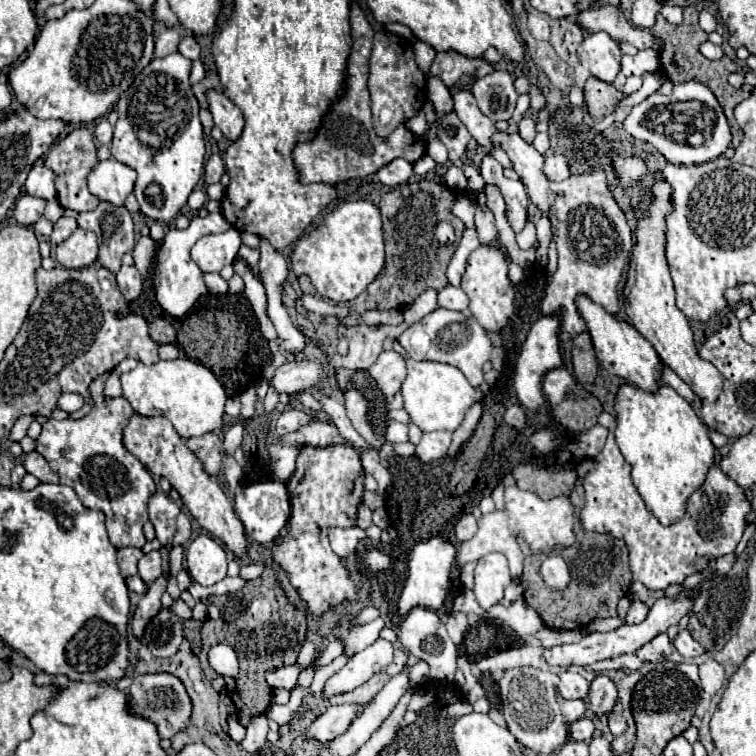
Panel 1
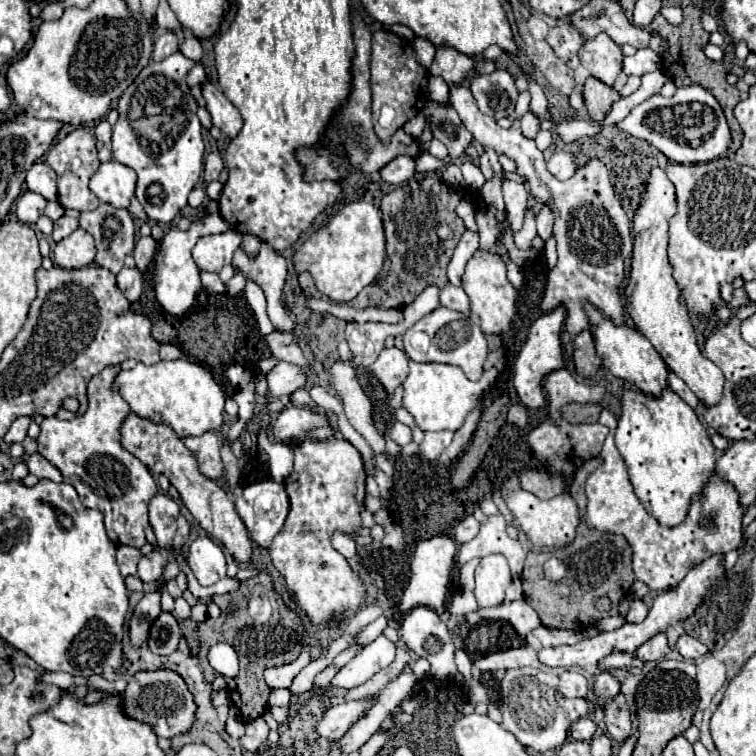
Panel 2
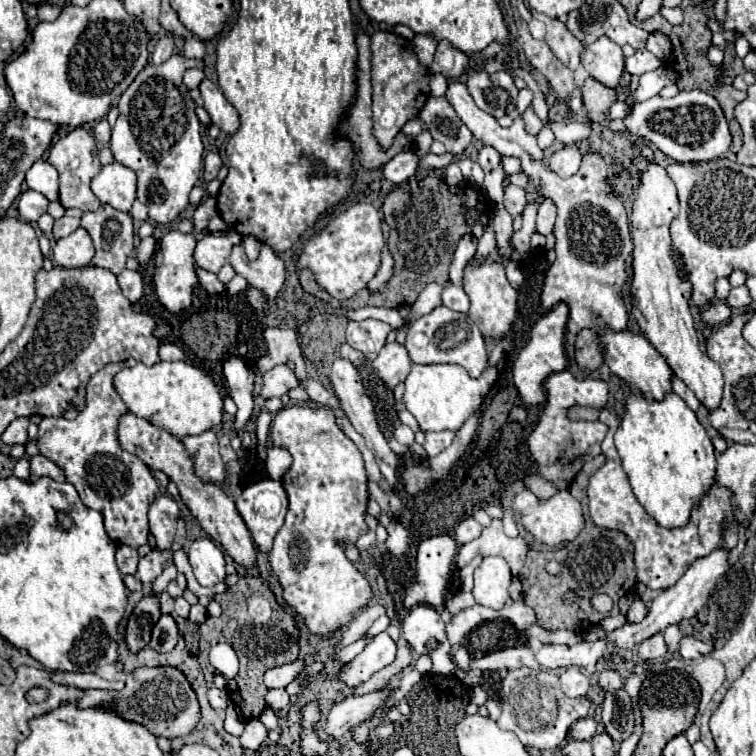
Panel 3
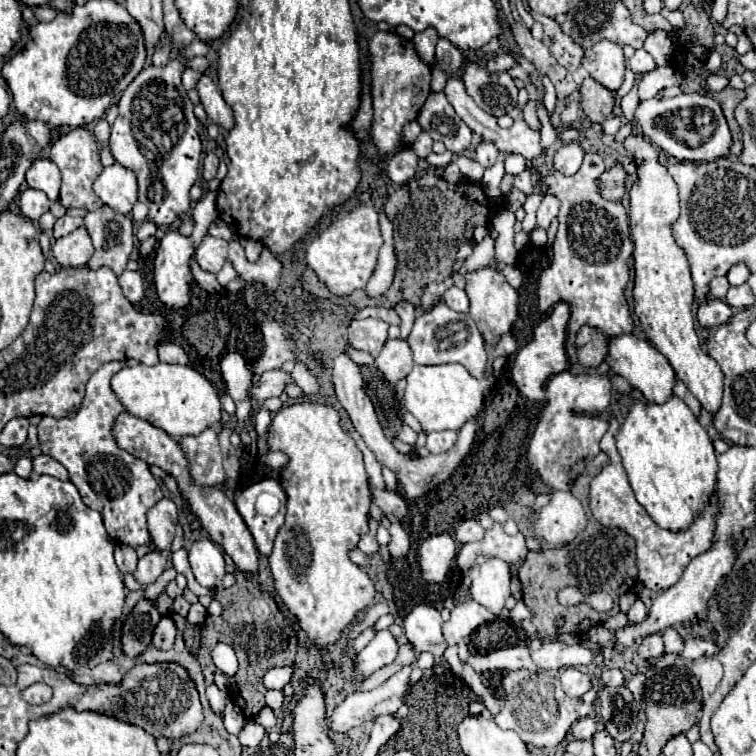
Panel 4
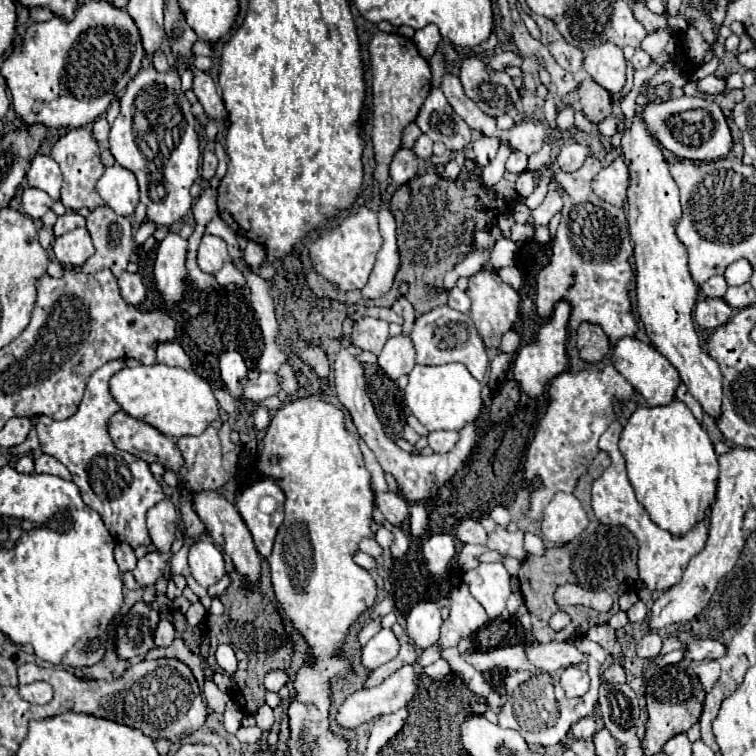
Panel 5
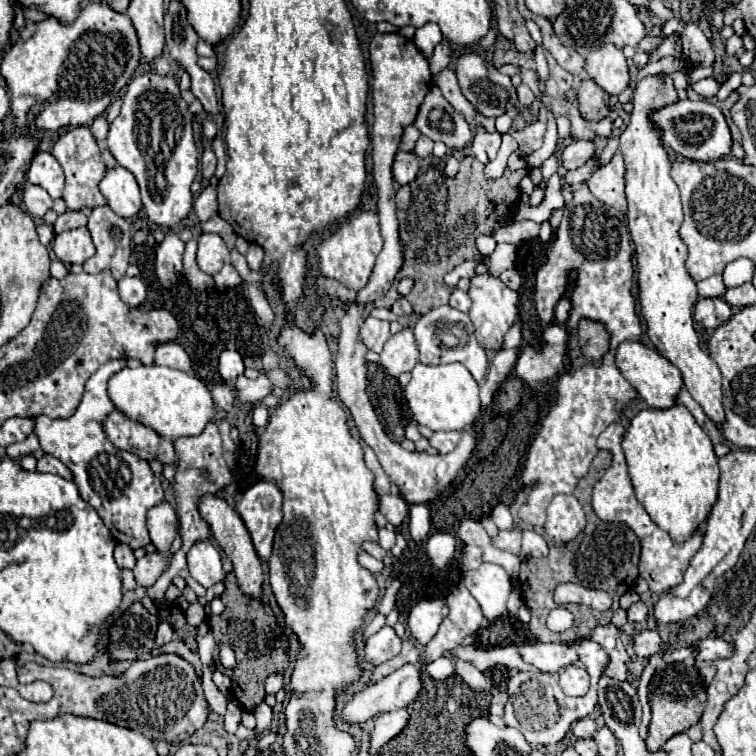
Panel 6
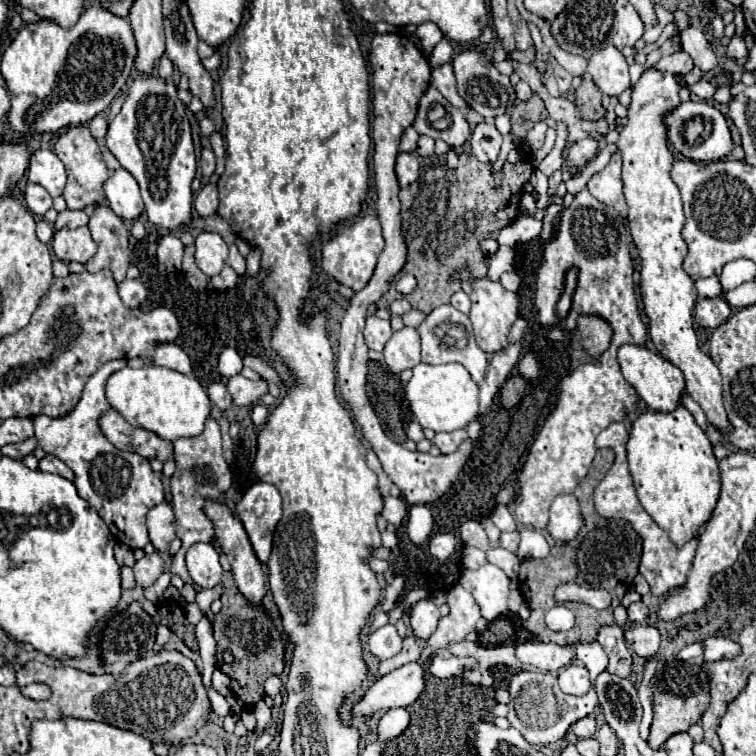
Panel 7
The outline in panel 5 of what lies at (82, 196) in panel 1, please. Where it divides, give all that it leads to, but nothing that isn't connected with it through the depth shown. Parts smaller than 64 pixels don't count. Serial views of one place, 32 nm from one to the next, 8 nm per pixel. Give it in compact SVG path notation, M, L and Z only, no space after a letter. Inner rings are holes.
M72 128L68 134L64 134L52 146L50 156L58 162L62 174L64 174L64 186L62 186L60 200L66 206L66 210L80 210L80 208L96 210L98 206L104 206L104 200L94 190L94 184L102 176L104 166L100 162L100 150L98 150L98 144L96 144L91 130L88 128Z

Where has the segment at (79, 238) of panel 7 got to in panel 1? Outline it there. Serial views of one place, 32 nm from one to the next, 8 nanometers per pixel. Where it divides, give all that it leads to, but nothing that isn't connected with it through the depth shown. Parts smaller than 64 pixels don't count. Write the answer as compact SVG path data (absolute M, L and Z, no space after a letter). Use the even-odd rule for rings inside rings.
M78 228L68 240L56 246L56 260L64 268L86 268L98 258L98 238L90 230Z

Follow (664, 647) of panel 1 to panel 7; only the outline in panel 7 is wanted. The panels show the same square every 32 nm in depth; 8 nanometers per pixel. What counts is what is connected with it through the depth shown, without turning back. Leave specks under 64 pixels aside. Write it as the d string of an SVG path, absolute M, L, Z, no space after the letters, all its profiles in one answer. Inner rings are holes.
M634 626L634 628L626 630L626 640L638 656L650 658L658 652L660 632L654 626Z

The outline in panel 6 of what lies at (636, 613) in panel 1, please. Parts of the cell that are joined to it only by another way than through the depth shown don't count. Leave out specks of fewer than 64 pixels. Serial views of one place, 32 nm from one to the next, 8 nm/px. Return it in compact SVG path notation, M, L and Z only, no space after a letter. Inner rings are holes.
M642 600L628 608L628 620L630 622L644 622L646 616L648 616L648 608L646 608L646 604Z

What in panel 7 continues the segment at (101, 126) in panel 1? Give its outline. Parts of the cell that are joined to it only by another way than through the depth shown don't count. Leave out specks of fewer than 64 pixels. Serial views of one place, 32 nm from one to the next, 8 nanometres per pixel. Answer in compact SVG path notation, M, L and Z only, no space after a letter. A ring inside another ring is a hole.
M100 114L94 116L94 118L90 120L88 128L90 128L92 136L96 138L96 142L98 142L98 144L104 144L104 138L106 138L106 132L108 132L108 122L106 122L106 118L100 116Z

